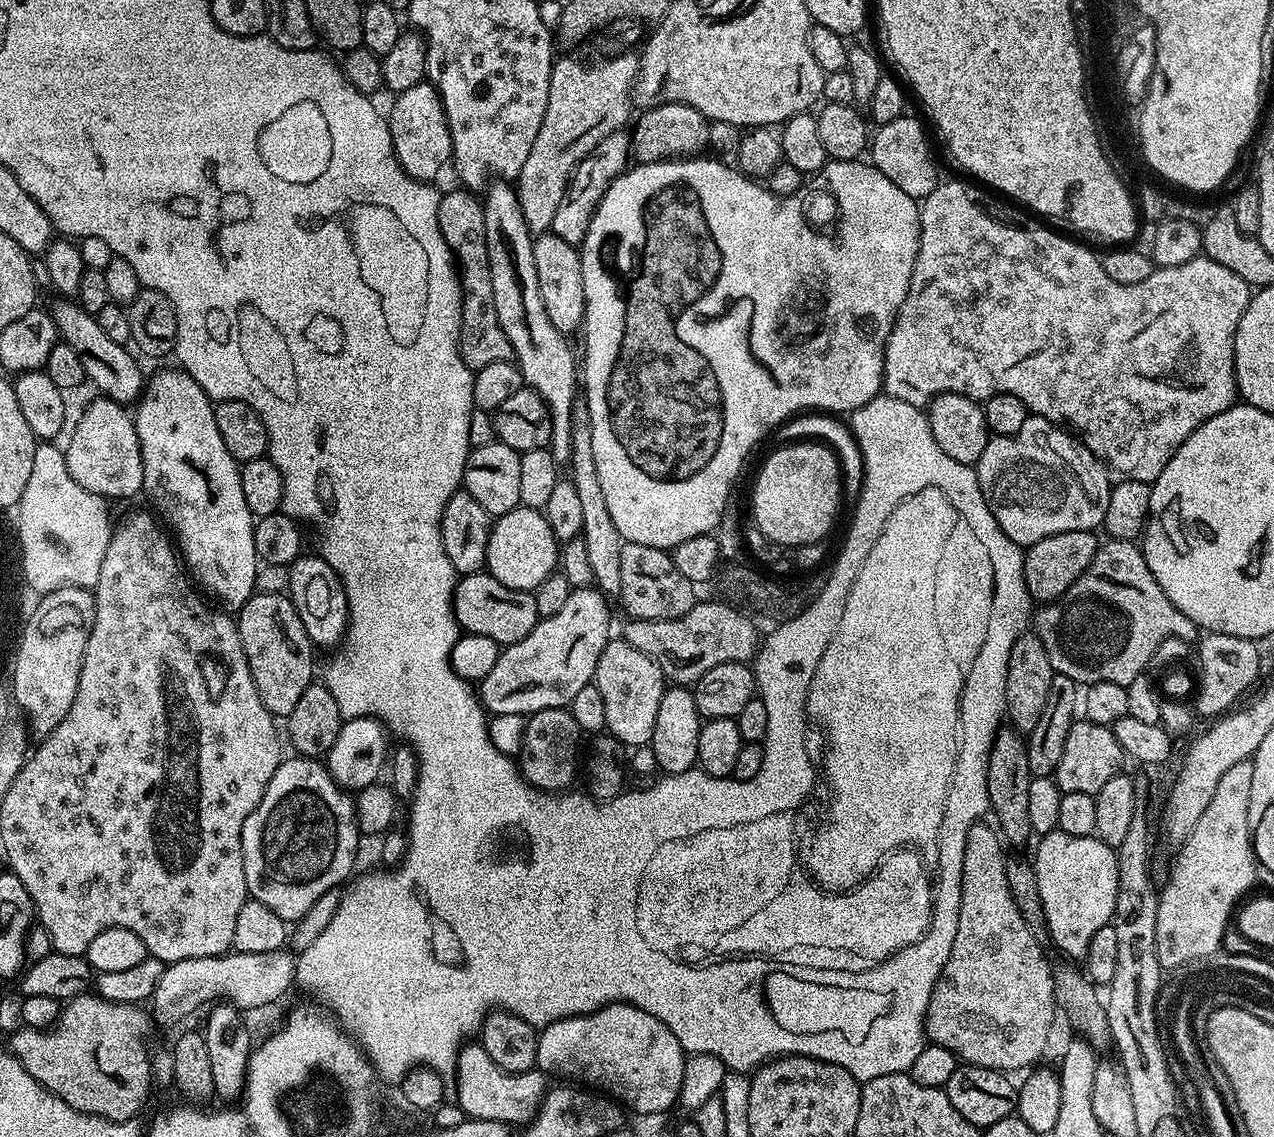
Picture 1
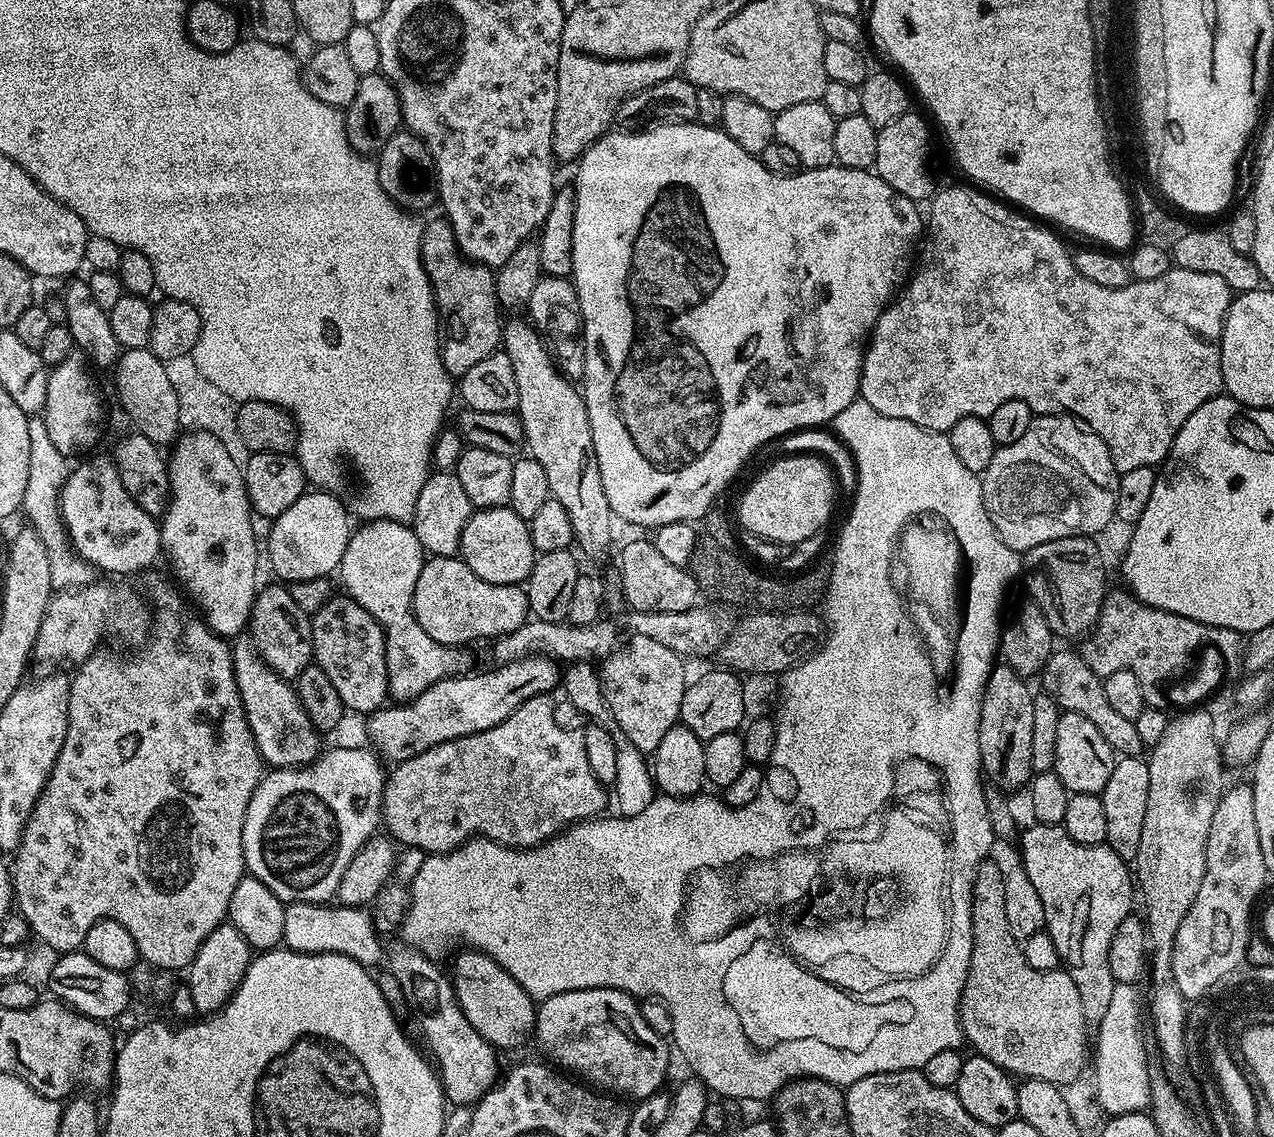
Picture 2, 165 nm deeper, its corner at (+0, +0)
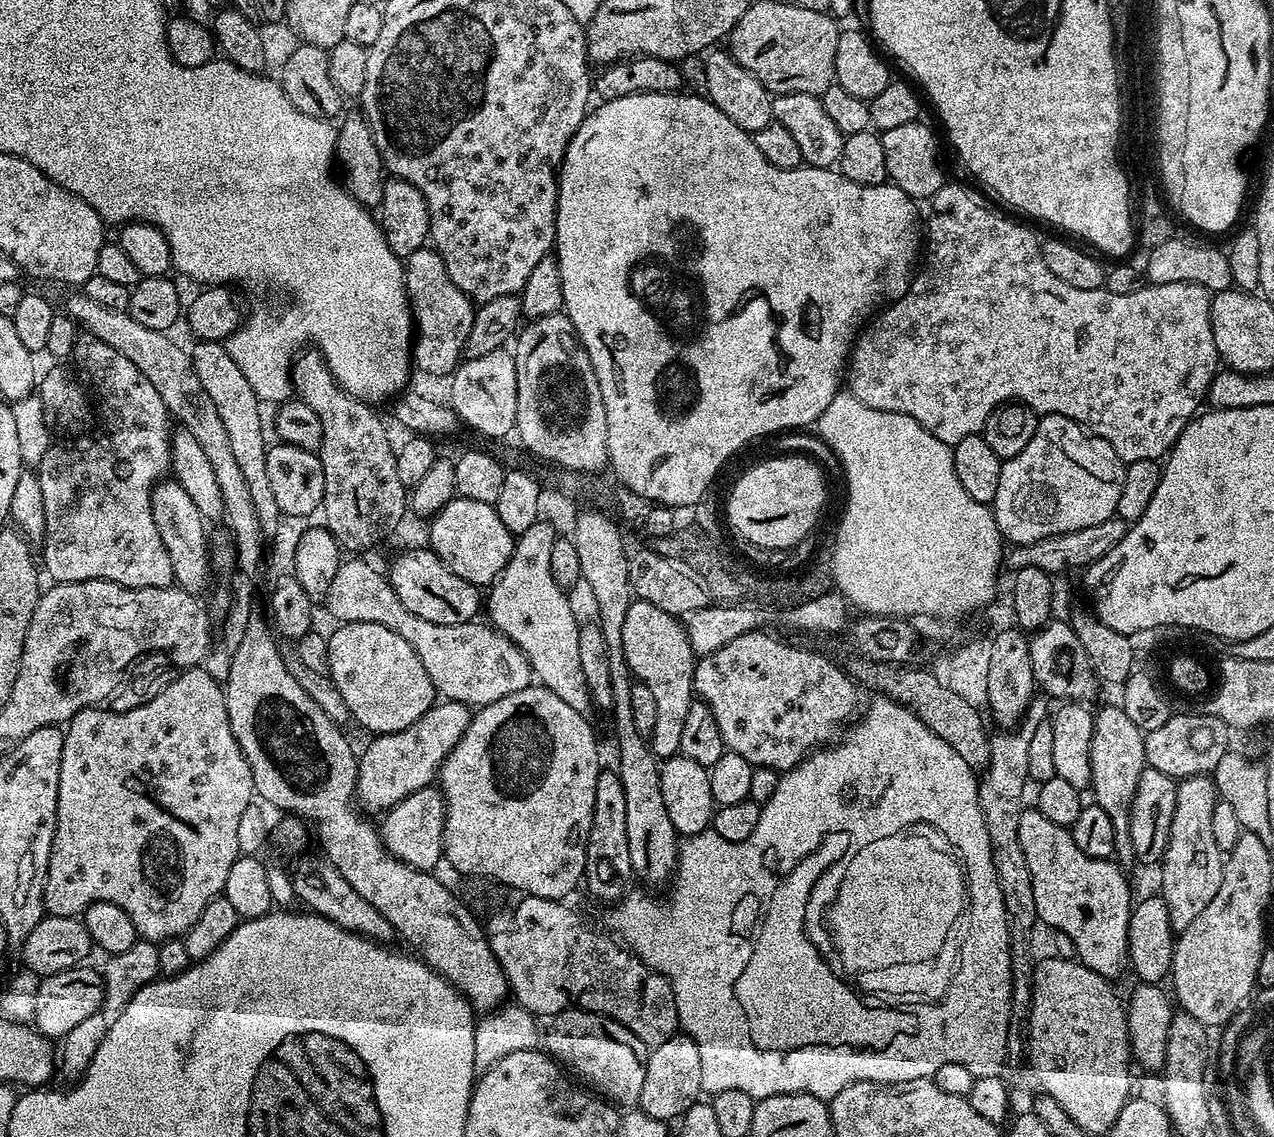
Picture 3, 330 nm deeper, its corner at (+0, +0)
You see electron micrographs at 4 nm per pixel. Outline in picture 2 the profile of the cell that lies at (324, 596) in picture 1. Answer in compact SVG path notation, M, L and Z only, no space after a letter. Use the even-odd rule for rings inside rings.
M347 594L335 595L317 610L312 621L314 662L326 670L326 678L349 713L371 714L385 707L389 699L384 628Z

